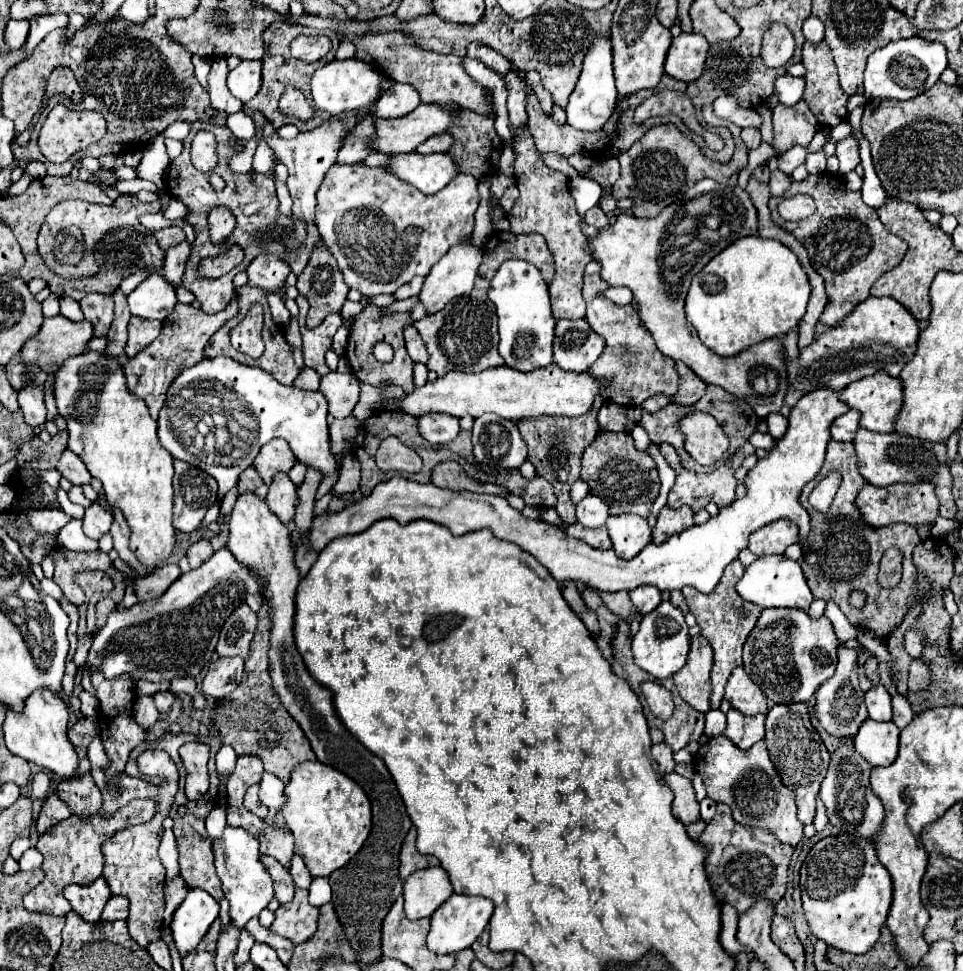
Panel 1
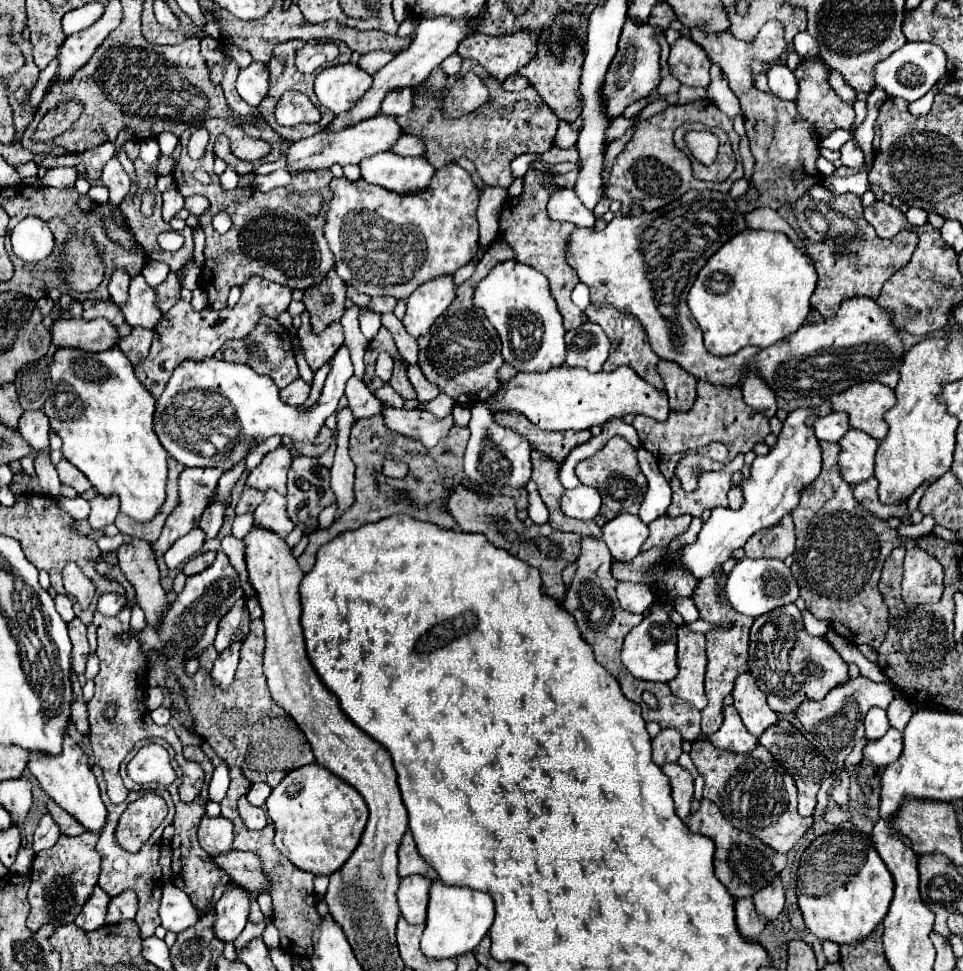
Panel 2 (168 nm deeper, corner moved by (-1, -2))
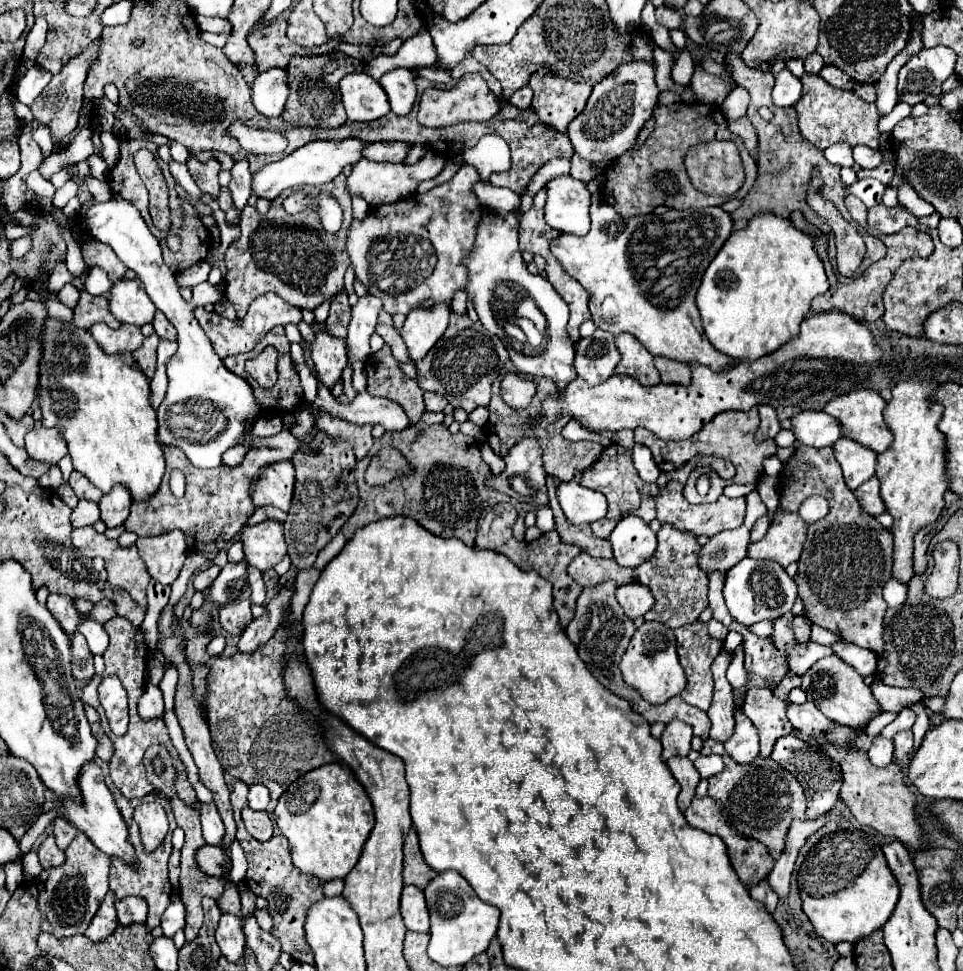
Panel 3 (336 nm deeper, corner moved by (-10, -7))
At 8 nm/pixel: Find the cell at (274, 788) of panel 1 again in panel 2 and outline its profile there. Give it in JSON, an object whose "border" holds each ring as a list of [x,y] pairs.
{"border":[[[257,782],[257,784],[251,786],[251,790],[247,794],[247,800],[253,806],[265,806],[265,800],[267,800],[269,794],[271,794],[271,786],[267,786],[265,782]]]}

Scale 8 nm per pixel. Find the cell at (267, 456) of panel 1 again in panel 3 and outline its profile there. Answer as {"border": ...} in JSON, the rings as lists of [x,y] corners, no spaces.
{"border":[[[276,461],[260,471],[256,489],[252,493],[256,507],[278,507],[282,511],[290,509],[294,491],[294,467],[290,461]]]}

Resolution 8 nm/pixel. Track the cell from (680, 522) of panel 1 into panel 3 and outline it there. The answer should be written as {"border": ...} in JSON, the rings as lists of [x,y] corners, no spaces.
{"border":[[[662,525],[658,531],[658,549],[638,569],[634,569],[634,579],[646,587],[650,587],[656,603],[646,613],[646,621],[660,621],[666,627],[682,627],[690,625],[700,617],[700,613],[708,607],[708,589],[706,589],[706,573],[698,567],[698,551],[700,545],[692,533],[682,533],[672,525]]]}

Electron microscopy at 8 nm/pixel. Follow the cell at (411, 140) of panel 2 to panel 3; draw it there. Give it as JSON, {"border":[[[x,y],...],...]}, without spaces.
{"border":[[[390,141],[390,143],[368,143],[362,151],[364,159],[378,163],[402,163],[408,153],[408,143]]]}

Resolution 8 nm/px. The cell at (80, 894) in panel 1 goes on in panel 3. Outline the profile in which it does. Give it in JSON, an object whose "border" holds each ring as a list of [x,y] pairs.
{"border":[[[106,893],[100,909],[96,911],[90,927],[86,929],[86,937],[92,939],[92,941],[104,941],[108,935],[114,933],[114,929],[118,927],[118,921],[116,921],[116,909],[114,909],[114,893]]]}

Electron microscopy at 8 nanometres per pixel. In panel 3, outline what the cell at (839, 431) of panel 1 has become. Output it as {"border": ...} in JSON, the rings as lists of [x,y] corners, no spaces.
{"border":[[[804,411],[792,417],[792,433],[808,447],[832,447],[842,437],[842,425],[824,411]]]}

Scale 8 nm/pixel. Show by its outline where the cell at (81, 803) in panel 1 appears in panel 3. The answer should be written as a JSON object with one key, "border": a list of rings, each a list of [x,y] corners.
{"border":[[[54,819],[54,839],[56,839],[56,845],[58,849],[66,851],[66,847],[70,845],[70,841],[76,837],[76,827],[72,827],[66,819]]]}

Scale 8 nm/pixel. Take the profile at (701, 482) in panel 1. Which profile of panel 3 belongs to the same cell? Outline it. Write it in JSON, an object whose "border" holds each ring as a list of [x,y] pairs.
{"border":[[[690,465],[674,471],[674,473],[662,473],[658,483],[658,501],[656,501],[656,519],[660,523],[670,523],[680,531],[690,531],[694,535],[706,535],[712,537],[720,531],[726,529],[736,529],[742,525],[744,521],[744,511],[746,511],[746,497],[738,497],[738,499],[728,499],[726,495],[722,495],[716,503],[710,505],[690,505],[684,495],[684,483],[690,475]]]}

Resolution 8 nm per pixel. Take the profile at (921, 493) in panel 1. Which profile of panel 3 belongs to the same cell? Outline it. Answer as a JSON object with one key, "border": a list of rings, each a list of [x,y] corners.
{"border":[[[870,477],[868,481],[864,481],[864,485],[860,485],[854,491],[854,495],[866,513],[870,513],[870,515],[884,513],[884,503],[880,499],[880,483],[876,477]]]}

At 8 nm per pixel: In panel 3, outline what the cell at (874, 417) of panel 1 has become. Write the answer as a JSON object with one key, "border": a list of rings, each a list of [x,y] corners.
{"border":[[[854,389],[846,395],[840,395],[840,397],[834,397],[832,401],[826,403],[826,407],[822,409],[824,413],[836,417],[842,425],[842,433],[852,439],[852,441],[858,441],[860,445],[872,449],[874,453],[884,453],[890,443],[892,443],[892,433],[890,429],[886,427],[884,419],[882,419],[882,411],[886,407],[886,401],[876,393],[876,391],[870,391],[870,389]]]}

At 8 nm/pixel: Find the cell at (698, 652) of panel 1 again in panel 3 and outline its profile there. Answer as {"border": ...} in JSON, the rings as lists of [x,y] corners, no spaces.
{"border":[[[694,621],[686,627],[678,627],[674,629],[676,635],[676,645],[678,645],[678,657],[680,657],[680,665],[688,677],[688,685],[684,687],[684,691],[680,693],[682,699],[702,711],[708,711],[710,703],[712,703],[712,689],[714,689],[714,681],[712,681],[712,673],[710,673],[710,665],[716,659],[716,655],[722,651],[722,641],[714,639],[708,635],[708,627],[702,621]]]}

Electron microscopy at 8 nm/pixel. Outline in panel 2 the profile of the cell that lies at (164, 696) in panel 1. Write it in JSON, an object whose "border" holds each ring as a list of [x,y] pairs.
{"border":[[[157,686],[147,688],[147,692],[145,692],[145,704],[147,704],[147,708],[149,708],[149,710],[159,708],[159,706],[163,704],[163,690],[161,690],[161,688],[157,688]]]}

